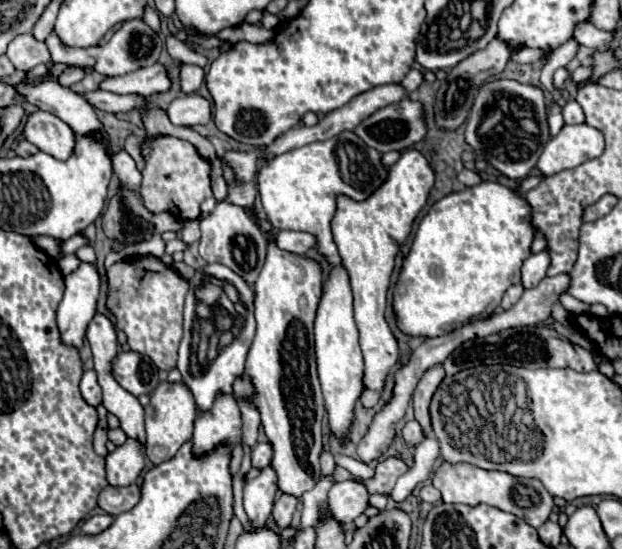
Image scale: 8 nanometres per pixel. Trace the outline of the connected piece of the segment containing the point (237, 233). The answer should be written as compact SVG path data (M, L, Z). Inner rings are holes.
M227 197L217 201L215 209L207 217L197 217L199 223L201 239L199 239L199 253L207 263L223 263L235 273L241 273L245 281L251 285L255 283L263 263L265 263L265 251L267 251L267 241L263 233L259 231L257 223L245 213L243 207L231 203Z

